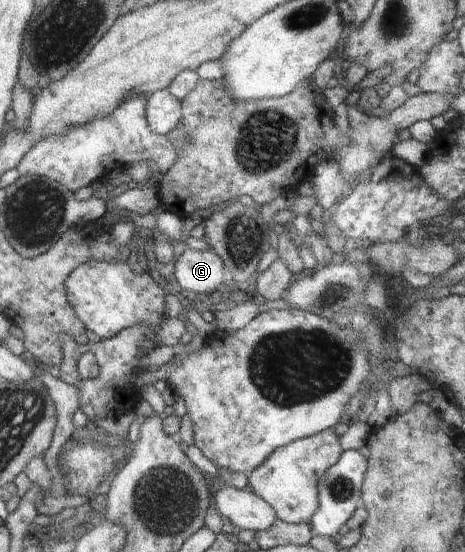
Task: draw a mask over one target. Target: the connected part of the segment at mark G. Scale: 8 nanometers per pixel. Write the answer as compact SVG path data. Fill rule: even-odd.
M191 248L179 254L175 262L174 275L181 290L195 292L201 296L219 292L224 288L224 282L230 277L221 257L215 254L215 251Z

